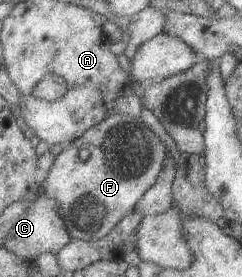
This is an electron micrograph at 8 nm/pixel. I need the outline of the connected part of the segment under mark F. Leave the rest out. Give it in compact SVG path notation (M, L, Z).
M119 113L89 128L83 136L64 146L47 170L43 188L49 200L58 202L59 214L65 221L69 236L73 240L96 241L109 234L115 224L133 211L135 204L157 182L157 176L165 164L165 150L165 143L145 126L143 119Z

